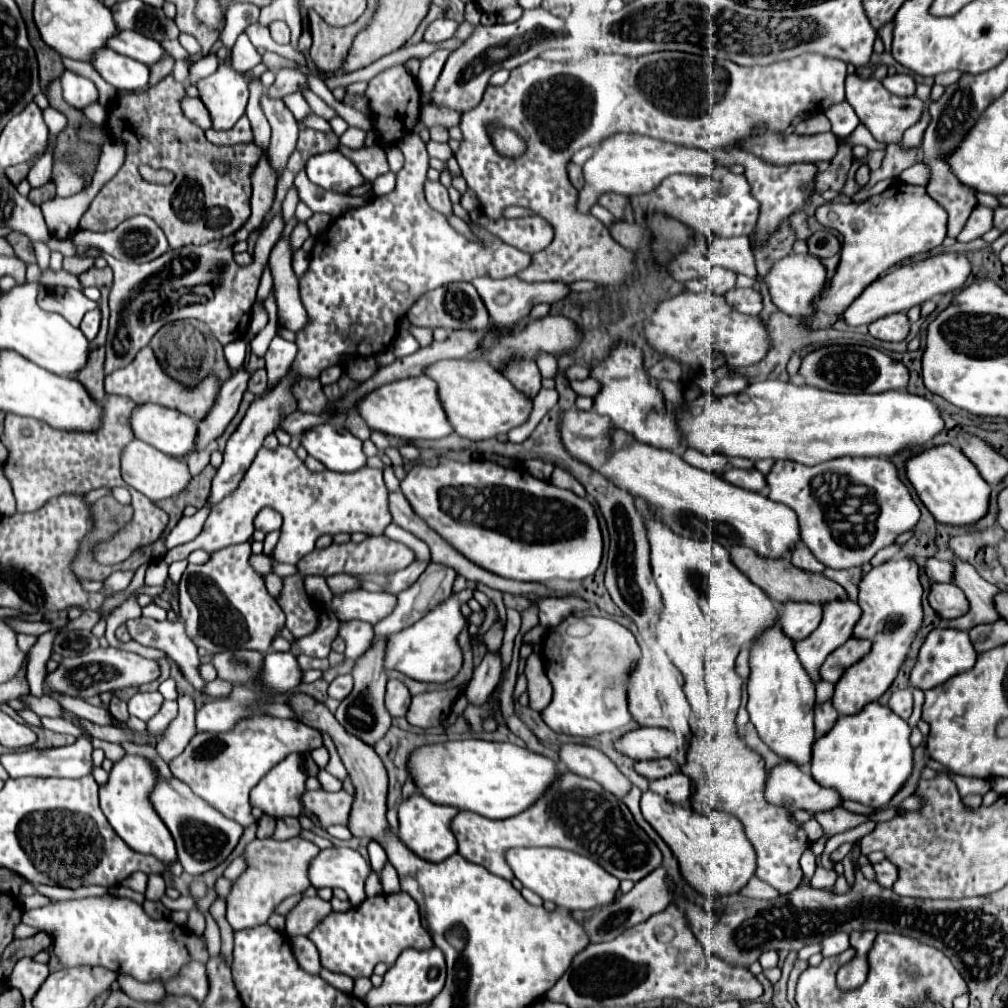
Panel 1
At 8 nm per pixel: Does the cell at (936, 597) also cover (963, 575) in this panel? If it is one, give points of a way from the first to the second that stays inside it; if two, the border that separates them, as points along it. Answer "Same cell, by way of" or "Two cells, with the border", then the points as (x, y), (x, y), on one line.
Two cells, with the border (945, 622), (961, 617), (969, 609), (969, 603), (964, 592), (951, 582)

